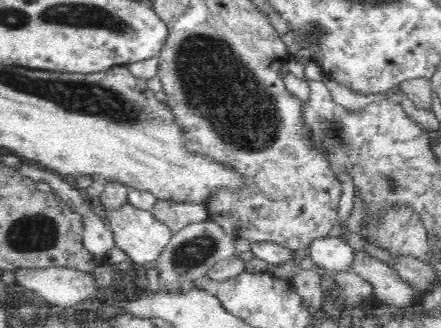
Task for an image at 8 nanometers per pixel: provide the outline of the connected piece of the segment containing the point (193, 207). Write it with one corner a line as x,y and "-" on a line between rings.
175,199
158,200
152,211
173,233
189,224
204,222
209,218
208,209
203,204
176,202

